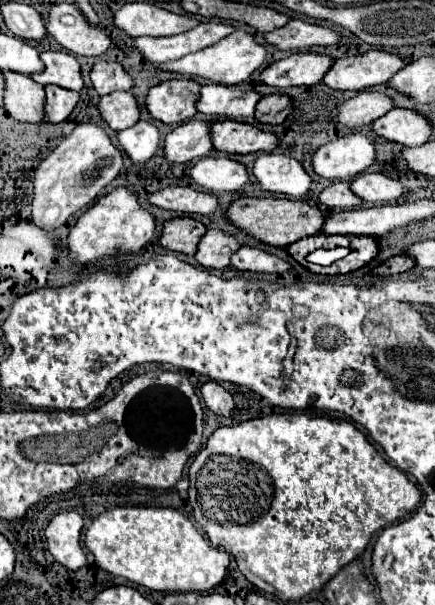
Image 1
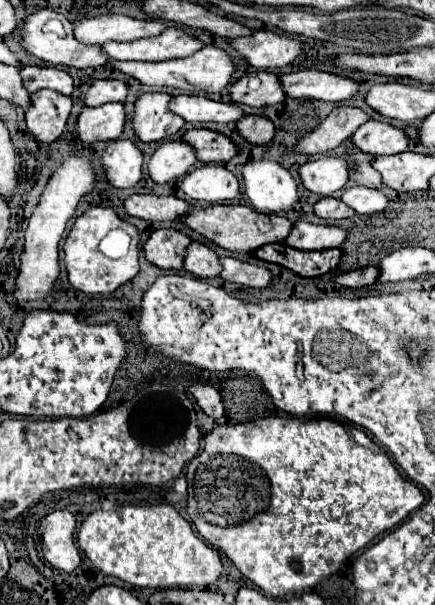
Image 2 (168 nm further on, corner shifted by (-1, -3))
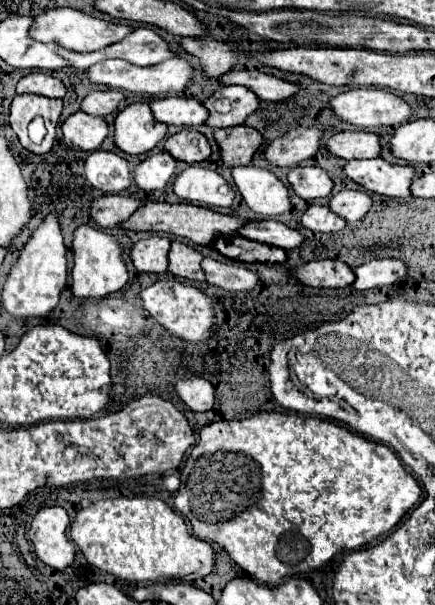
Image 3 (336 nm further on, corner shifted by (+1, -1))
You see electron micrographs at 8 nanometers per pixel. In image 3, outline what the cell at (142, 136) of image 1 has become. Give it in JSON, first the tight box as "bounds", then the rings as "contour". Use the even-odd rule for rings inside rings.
{"bounds":[84,151,132,193],"contour":[[[92,151],[84,163],[84,171],[86,179],[104,193],[120,193],[132,185],[130,163],[114,151]]]}

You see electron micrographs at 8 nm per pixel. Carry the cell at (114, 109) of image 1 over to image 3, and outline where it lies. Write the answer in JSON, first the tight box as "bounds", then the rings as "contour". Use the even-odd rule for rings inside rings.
{"bounds":[62,111,108,151],"contour":[[[78,111],[62,123],[62,133],[64,133],[64,143],[68,147],[94,151],[106,139],[108,123],[104,117],[94,117],[84,111]]]}

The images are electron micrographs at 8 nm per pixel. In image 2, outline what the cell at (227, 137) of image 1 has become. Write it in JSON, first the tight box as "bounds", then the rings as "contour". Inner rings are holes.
{"bounds":[182,129,238,163],"contour":[[[190,129],[182,135],[182,141],[194,147],[196,159],[202,163],[226,163],[238,151],[226,135],[210,129]]]}

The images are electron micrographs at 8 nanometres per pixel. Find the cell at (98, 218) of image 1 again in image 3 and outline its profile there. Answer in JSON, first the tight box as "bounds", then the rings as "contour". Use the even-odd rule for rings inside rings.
{"bounds":[72,225,128,297],"contour":[[[80,225],[74,231],[72,241],[74,267],[72,267],[72,291],[76,297],[108,297],[114,291],[120,291],[128,281],[128,269],[122,259],[122,245],[112,235],[90,227]]]}

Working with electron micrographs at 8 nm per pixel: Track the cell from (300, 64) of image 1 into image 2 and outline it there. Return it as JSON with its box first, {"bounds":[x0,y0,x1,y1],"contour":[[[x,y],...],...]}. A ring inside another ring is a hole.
{"bounds":[228,71,286,107],"contour":[[[254,71],[244,73],[228,91],[232,103],[248,105],[248,107],[266,107],[286,99],[282,85],[276,73],[270,71]]]}

